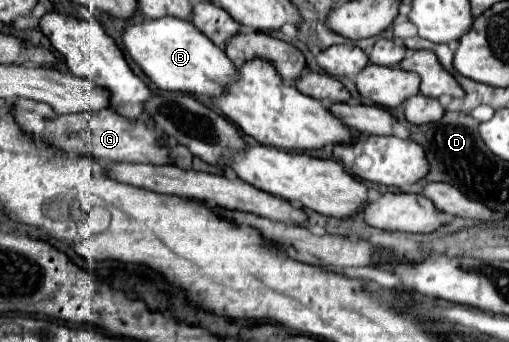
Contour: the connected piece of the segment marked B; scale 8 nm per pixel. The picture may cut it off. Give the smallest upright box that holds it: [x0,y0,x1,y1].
[121,16,237,96]

